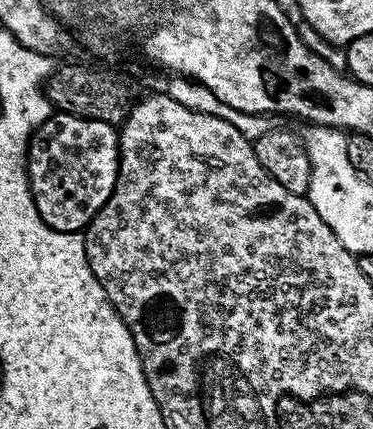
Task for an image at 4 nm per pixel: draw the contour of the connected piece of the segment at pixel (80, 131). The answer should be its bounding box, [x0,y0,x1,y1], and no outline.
[26,112,118,234]

